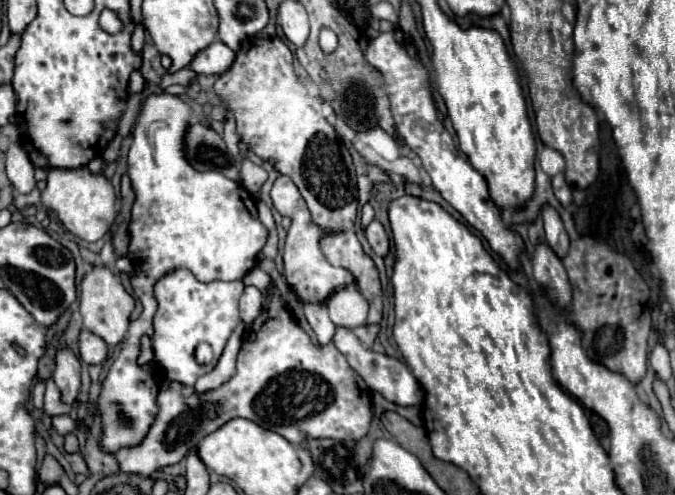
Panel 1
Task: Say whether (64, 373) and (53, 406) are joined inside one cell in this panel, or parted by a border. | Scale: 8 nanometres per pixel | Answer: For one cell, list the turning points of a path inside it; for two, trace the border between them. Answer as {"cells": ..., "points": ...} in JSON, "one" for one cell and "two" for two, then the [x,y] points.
{"cells":"two","points":[[51,378],[57,384],[57,387],[61,392],[61,401],[63,401],[63,403],[66,404],[71,404]]}

